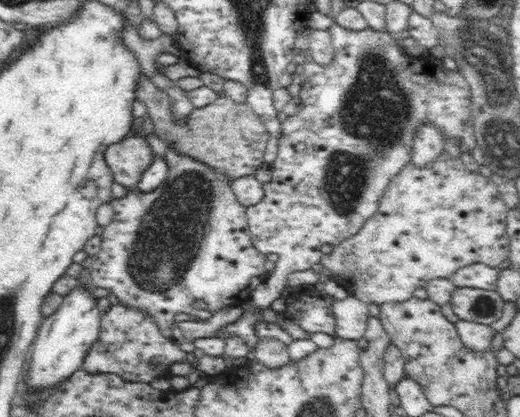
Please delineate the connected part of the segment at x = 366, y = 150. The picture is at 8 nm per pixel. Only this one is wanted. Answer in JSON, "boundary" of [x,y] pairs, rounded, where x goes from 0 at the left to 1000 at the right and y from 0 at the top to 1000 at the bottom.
{"boundary":[[[640,58],[637,67],[631,70],[633,84],[637,84],[640,120],[644,125],[642,144],[629,158],[617,161],[617,156],[606,151],[604,146],[581,151],[587,168],[581,175],[581,213],[577,221],[575,237],[577,266],[563,278],[554,278],[550,288],[544,288],[540,297],[540,326],[535,329],[535,369],[531,372],[531,384],[521,393],[521,410],[525,410],[519,434],[506,439],[508,470],[492,489],[473,499],[475,523],[477,523],[477,547],[483,564],[488,592],[502,607],[512,609],[533,609],[533,628],[529,633],[527,650],[517,655],[513,671],[506,676],[500,691],[492,691],[475,717],[469,719],[462,731],[467,739],[465,758],[444,777],[437,777],[427,787],[429,811],[438,806],[460,806],[471,815],[471,823],[479,827],[479,839],[487,839],[488,830],[502,815],[494,803],[490,803],[490,789],[487,779],[492,772],[508,770],[502,758],[487,751],[487,743],[510,743],[521,739],[525,724],[537,715],[542,715],[542,695],[548,695],[554,681],[556,657],[563,652],[579,652],[598,645],[602,633],[615,628],[619,614],[617,590],[621,585],[646,588],[652,578],[662,578],[663,573],[683,566],[696,537],[717,518],[725,508],[727,489],[731,475],[748,441],[748,432],[771,412],[771,403],[790,384],[790,355],[792,336],[800,312],[812,297],[829,297],[840,309],[844,319],[852,324],[852,331],[885,331],[887,360],[906,369],[910,355],[913,355],[915,336],[912,329],[912,305],[906,297],[906,213],[902,213],[902,199],[898,199],[896,187],[881,170],[862,170],[852,161],[852,149],[848,144],[831,141],[831,134],[821,134],[823,144],[808,144],[802,139],[790,139],[785,134],[775,115],[771,115],[771,96],[765,86],[756,86],[742,74],[729,77],[717,74],[715,70],[704,70],[698,74],[675,74],[648,58]]]}

